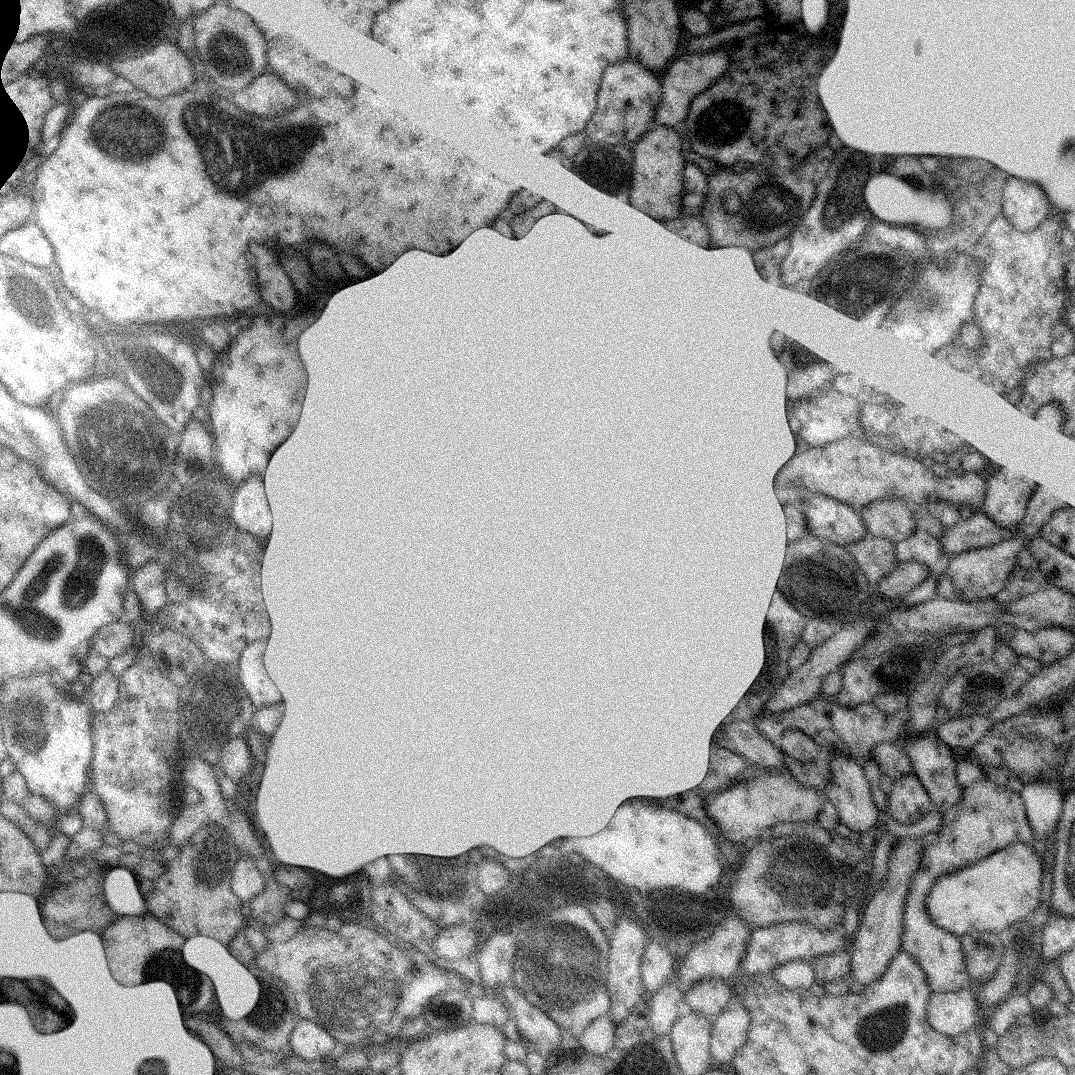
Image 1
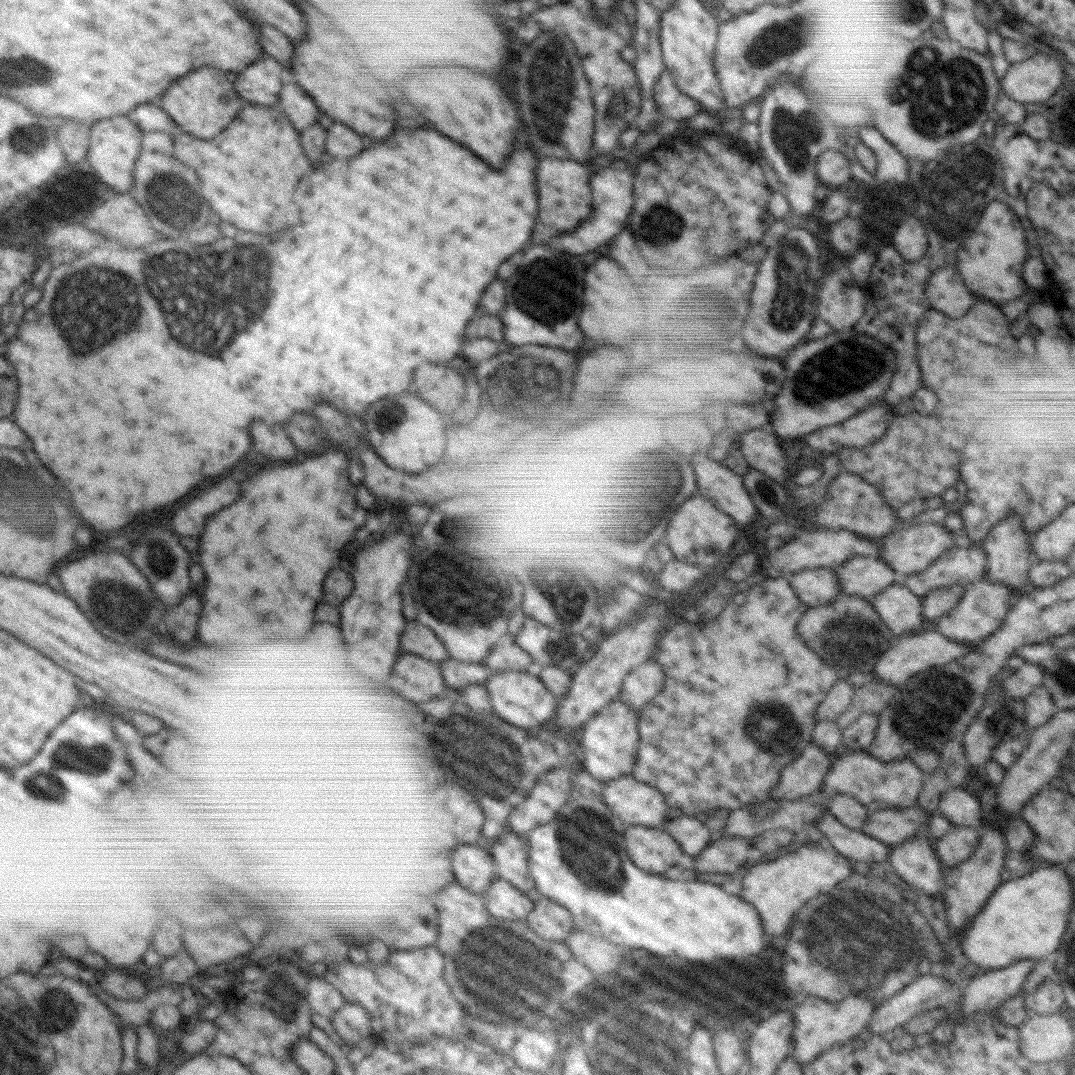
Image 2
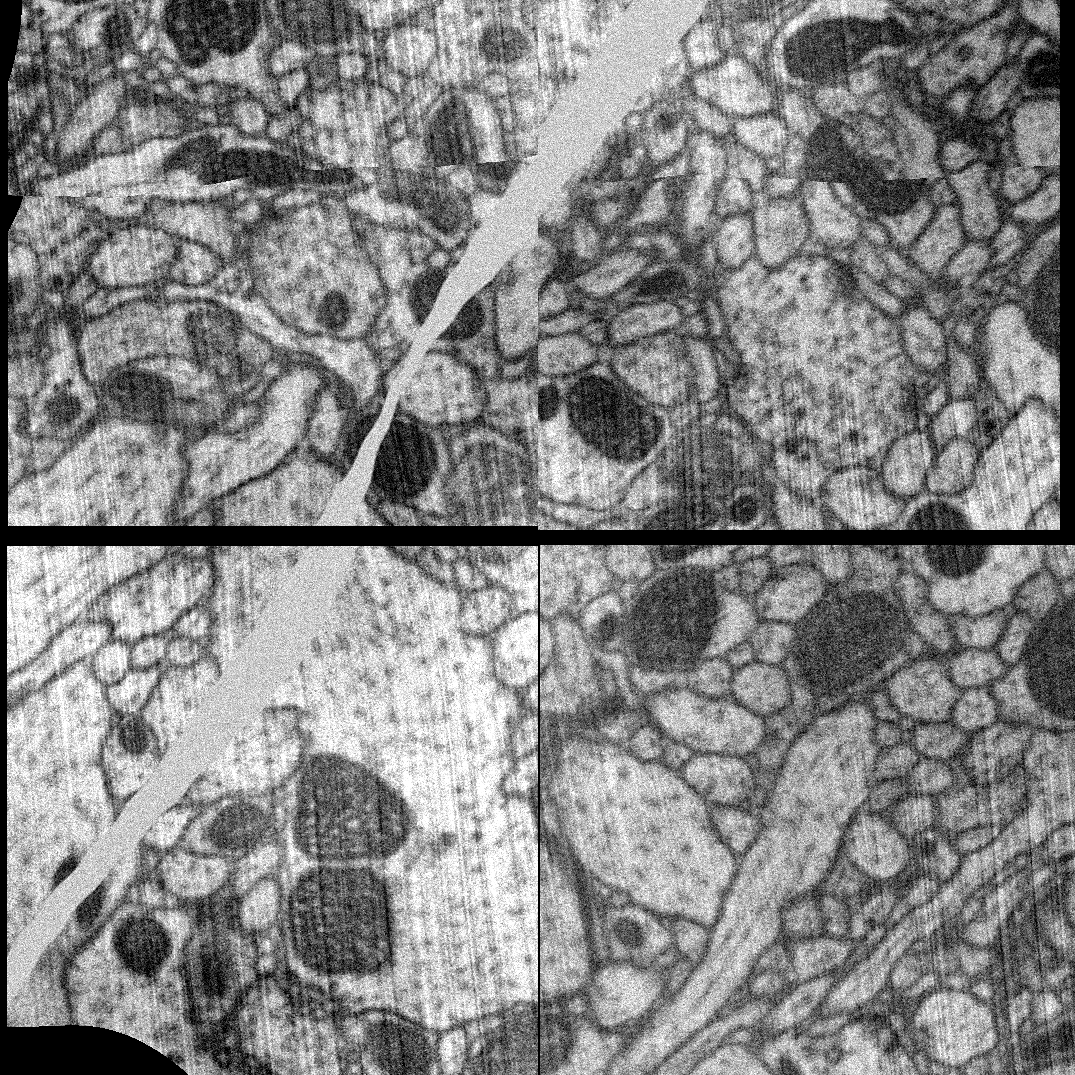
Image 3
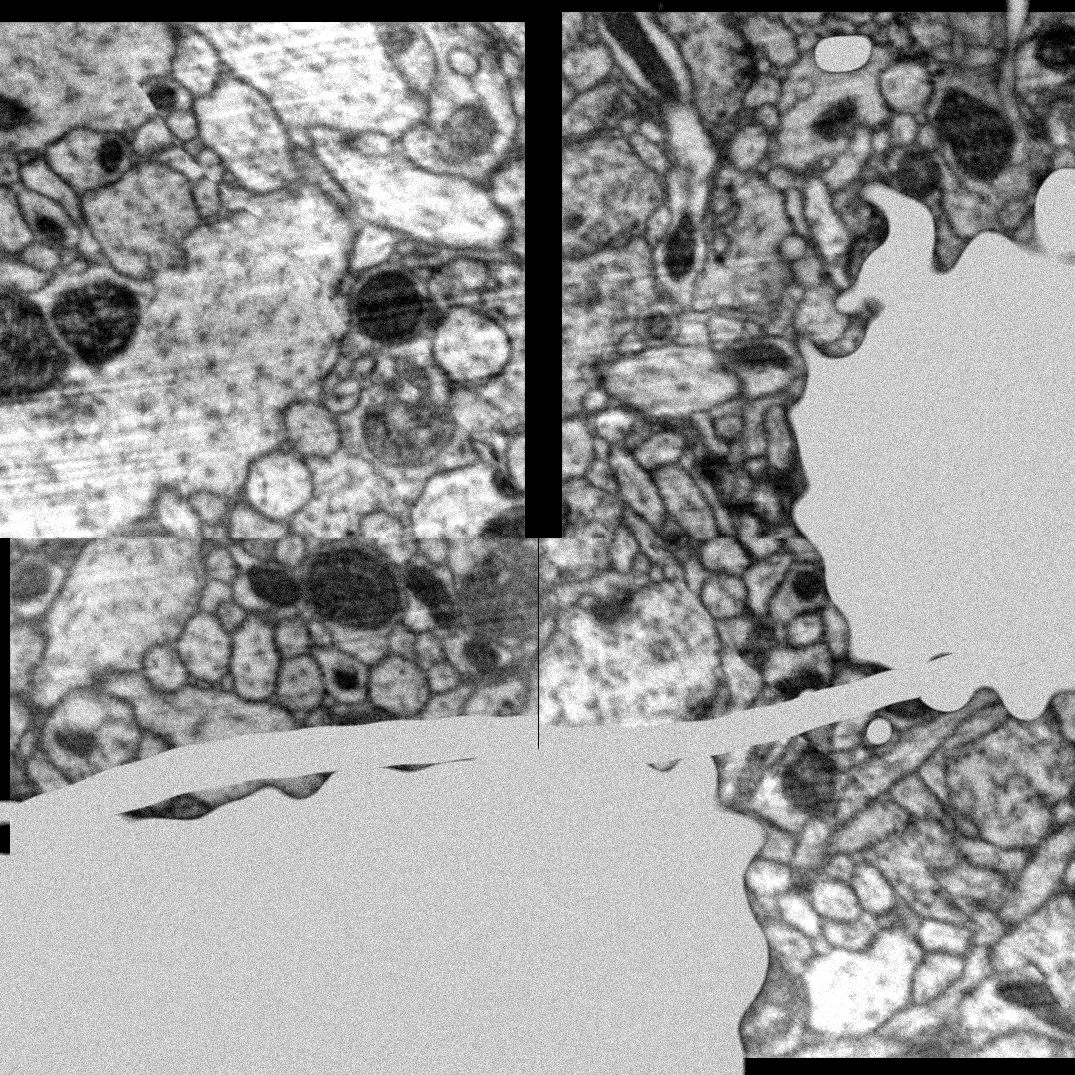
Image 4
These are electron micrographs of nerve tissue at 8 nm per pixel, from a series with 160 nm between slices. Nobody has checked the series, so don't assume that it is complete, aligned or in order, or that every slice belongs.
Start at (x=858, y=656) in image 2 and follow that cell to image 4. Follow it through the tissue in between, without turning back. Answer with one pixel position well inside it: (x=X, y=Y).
(x=724, y=597)

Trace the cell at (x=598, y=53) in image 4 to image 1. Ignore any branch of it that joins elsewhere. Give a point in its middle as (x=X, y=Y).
(x=741, y=2)

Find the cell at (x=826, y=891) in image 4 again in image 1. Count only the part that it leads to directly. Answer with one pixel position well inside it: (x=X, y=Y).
(x=908, y=801)

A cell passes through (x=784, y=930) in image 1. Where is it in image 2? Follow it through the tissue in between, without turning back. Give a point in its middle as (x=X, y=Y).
(x=820, y=1026)

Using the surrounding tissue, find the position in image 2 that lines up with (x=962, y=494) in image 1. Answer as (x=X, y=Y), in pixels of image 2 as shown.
(x=966, y=525)

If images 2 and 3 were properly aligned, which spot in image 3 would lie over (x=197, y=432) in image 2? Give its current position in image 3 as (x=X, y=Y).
(x=487, y=859)

